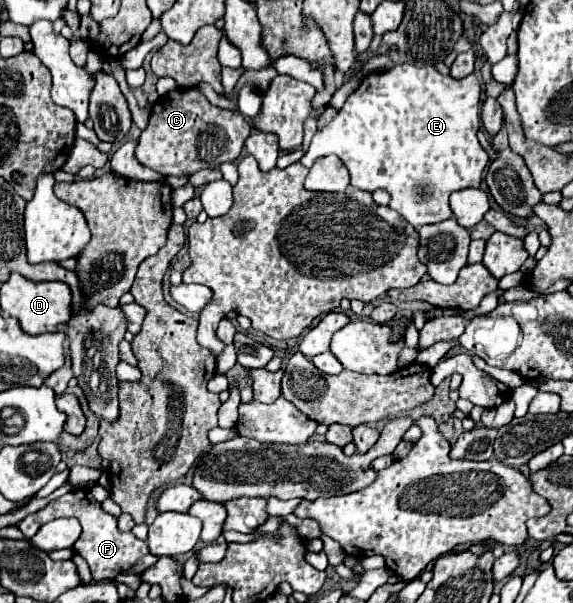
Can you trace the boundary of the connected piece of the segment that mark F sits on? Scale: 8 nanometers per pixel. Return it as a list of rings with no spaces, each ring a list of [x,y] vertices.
[[[76,489],[76,491],[70,491],[54,501],[50,501],[44,509],[36,511],[34,515],[28,515],[26,519],[22,519],[18,523],[18,529],[24,533],[26,539],[32,539],[36,535],[36,531],[48,523],[48,521],[54,521],[58,517],[76,517],[82,525],[82,535],[80,539],[74,543],[74,551],[80,553],[90,571],[92,571],[92,579],[94,581],[106,581],[106,579],[114,579],[118,573],[122,571],[132,571],[132,573],[142,573],[146,567],[150,567],[152,563],[158,561],[156,555],[150,553],[148,545],[140,539],[136,539],[132,535],[132,531],[120,531],[118,529],[118,521],[116,517],[108,515],[100,503],[92,497],[90,489]]]

